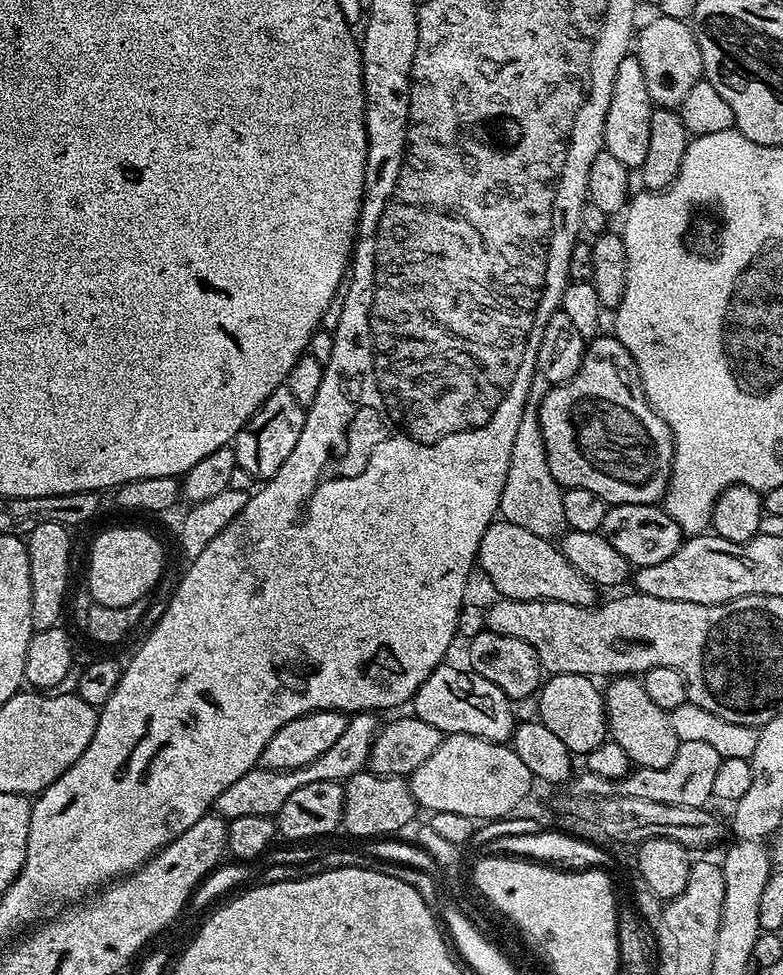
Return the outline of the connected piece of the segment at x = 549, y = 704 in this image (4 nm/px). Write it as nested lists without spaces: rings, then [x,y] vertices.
[[[552,674],[540,685],[538,719],[574,754],[587,754],[608,736],[608,711],[604,709],[603,691],[596,689],[596,684],[590,676]]]

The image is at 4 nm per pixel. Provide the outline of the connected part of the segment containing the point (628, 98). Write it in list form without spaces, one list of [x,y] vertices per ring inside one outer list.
[[[635,54],[622,58],[614,74],[614,90],[610,94],[610,110],[606,110],[603,151],[614,154],[622,166],[639,170],[646,162],[646,150],[650,146],[650,118],[654,105],[650,90],[646,90],[646,74],[642,74],[642,62]]]

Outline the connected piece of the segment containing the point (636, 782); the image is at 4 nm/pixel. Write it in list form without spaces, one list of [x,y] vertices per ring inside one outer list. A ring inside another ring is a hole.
[[[681,740],[678,746],[678,754],[674,754],[674,762],[670,762],[670,766],[666,766],[662,770],[633,767],[628,775],[619,781],[619,795],[633,796],[634,798],[645,797],[650,802],[662,802],[670,806],[705,807],[709,803],[707,800],[711,801],[713,799],[714,777],[716,777],[721,759],[718,750],[714,750],[714,746],[709,746],[706,742],[686,742]]]

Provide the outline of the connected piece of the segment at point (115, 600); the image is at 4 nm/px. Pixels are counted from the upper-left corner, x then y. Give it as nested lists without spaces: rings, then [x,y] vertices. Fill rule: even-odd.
[[[108,528],[105,532],[100,532],[92,540],[92,549],[88,552],[88,592],[91,599],[102,606],[130,606],[130,602],[138,602],[145,599],[148,591],[160,580],[160,575],[164,572],[164,548],[160,545],[160,540],[152,532],[147,532],[144,528]]]

